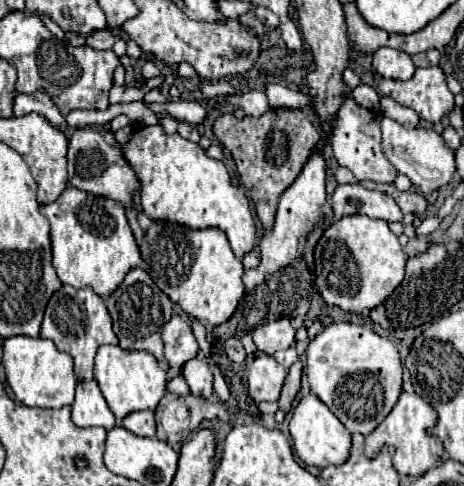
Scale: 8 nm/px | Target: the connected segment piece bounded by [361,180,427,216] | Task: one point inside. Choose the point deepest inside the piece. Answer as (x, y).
(410, 201)

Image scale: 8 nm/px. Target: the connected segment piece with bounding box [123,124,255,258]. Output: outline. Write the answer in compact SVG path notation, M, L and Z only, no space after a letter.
M157 124L157 126L139 128L131 136L127 146L123 146L123 156L141 182L141 206L149 214L151 220L171 220L171 222L179 222L179 224L185 224L195 230L217 226L219 230L223 230L227 234L237 258L243 258L247 252L251 252L255 248L255 222L251 216L249 200L239 186L231 184L231 176L229 176L225 164L221 160L209 158L205 154L205 148L201 148L199 144L195 144L191 140L185 140L177 132L167 134L163 130L163 126Z

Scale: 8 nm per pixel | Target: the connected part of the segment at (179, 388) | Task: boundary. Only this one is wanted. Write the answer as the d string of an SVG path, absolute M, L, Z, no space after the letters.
M181 376L171 378L171 380L169 380L169 384L167 384L167 390L169 390L169 392L173 392L173 394L177 394L177 396L185 396L185 394L190 394L187 382L185 382Z

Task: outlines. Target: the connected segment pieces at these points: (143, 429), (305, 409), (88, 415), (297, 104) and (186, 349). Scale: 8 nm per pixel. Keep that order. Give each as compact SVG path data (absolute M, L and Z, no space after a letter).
M153 410L131 412L123 418L123 426L137 436L155 436L155 414Z
M309 394L299 400L299 404L293 410L289 430L291 430L291 438L293 438L293 446L297 450L297 456L307 466L325 468L329 464L343 464L349 458L351 432L341 424L341 420L315 394Z
M95 380L91 382L79 382L73 408L73 422L81 428L89 426L103 426L105 430L111 430L115 426L115 416L111 414L99 386Z
M279 84L267 86L265 92L267 92L271 108L305 108L305 106L313 108L313 96L311 94L295 92L295 90L289 90L285 86L279 86Z
M173 314L173 318L165 324L163 344L165 344L165 360L169 368L175 370L179 370L187 360L195 358L199 350L189 322L179 314Z

